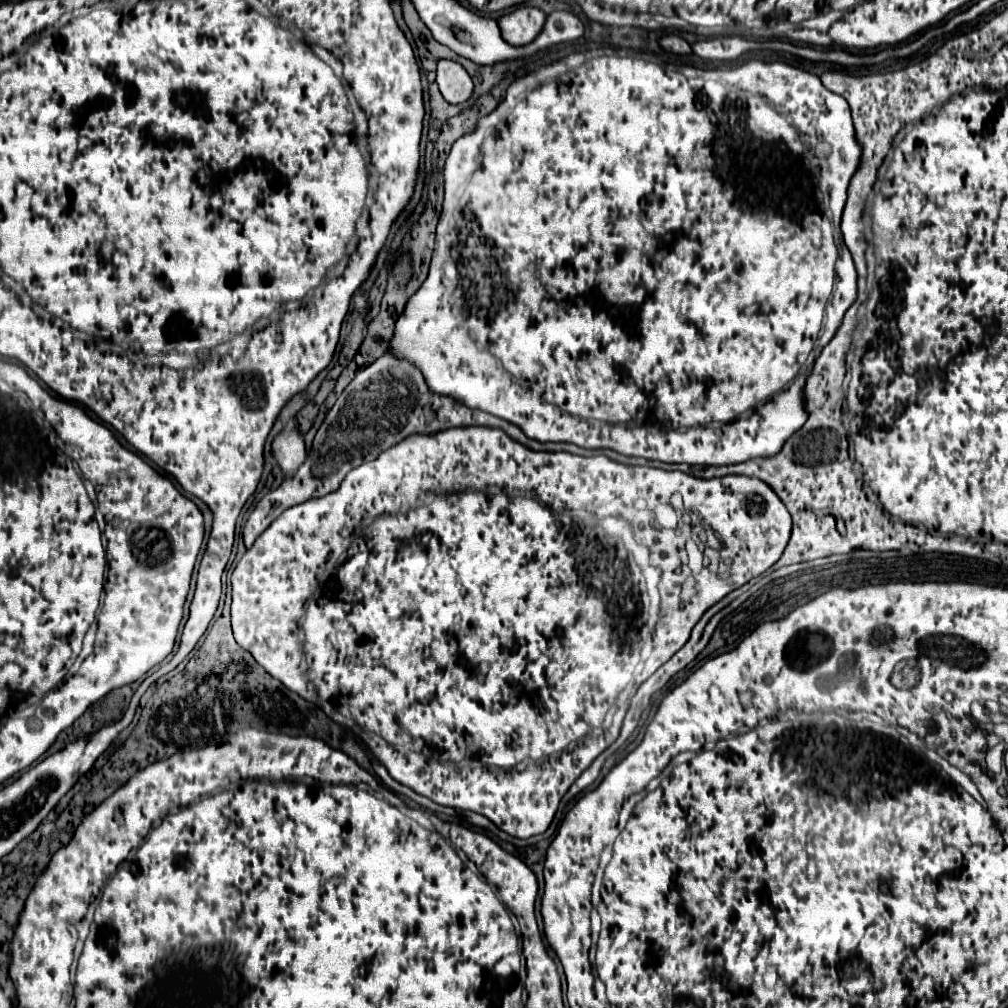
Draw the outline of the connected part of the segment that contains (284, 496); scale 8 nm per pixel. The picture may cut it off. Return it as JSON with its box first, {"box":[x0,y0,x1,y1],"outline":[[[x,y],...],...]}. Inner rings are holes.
{"box":[244,353,590,547],"outline":[[[386,353],[370,367],[358,371],[352,383],[342,391],[334,407],[328,411],[324,423],[320,425],[312,449],[304,465],[296,471],[296,475],[292,479],[286,479],[278,489],[270,491],[258,501],[244,525],[244,545],[252,547],[256,537],[286,509],[304,503],[312,497],[322,497],[336,491],[348,471],[366,461],[374,461],[382,451],[398,445],[402,439],[410,435],[434,435],[450,427],[472,425],[502,429],[508,437],[534,451],[568,451],[572,455],[590,455],[588,449],[580,449],[572,443],[538,443],[534,439],[526,439],[526,435],[522,435],[518,427],[506,423],[504,419],[486,415],[484,411],[474,411],[452,397],[432,393],[418,367],[414,367],[402,357],[396,357],[394,353]]]}

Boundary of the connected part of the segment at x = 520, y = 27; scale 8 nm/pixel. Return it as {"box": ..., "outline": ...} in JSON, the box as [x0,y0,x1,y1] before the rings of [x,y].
{"box":[498,7,546,47],"outline":[[[520,7],[504,17],[500,17],[498,25],[502,29],[504,39],[514,45],[514,47],[522,47],[526,43],[532,43],[538,33],[542,31],[546,21],[546,15],[536,9],[536,7]]]}

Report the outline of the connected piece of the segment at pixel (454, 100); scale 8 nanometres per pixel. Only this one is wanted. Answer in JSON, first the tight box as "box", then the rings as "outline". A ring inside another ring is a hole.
{"box":[436,61,474,105],"outline":[[[438,61],[436,83],[440,87],[442,97],[452,105],[468,101],[474,91],[474,83],[470,75],[460,63],[454,63],[454,61]]]}

